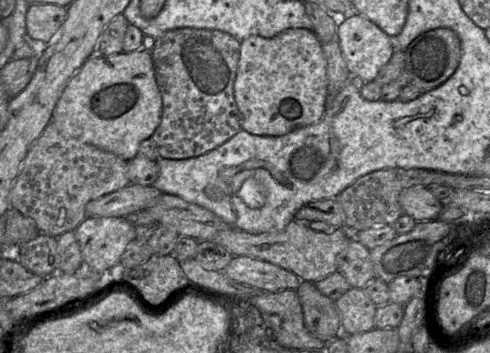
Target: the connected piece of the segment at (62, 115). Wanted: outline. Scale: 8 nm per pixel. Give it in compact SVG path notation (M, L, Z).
M149 47L104 56L89 56L70 78L52 113L51 123L65 138L77 139L130 161L137 154L139 144L150 138L161 121L162 98L158 89L154 64Z

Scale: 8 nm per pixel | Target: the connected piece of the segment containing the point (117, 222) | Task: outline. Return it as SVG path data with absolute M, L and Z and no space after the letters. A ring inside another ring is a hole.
M86 217L74 233L83 262L96 272L119 263L128 244L136 239L136 227L125 217Z

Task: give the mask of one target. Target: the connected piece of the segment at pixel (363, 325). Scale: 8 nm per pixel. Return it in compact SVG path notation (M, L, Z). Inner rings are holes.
M350 288L335 303L340 314L343 335L350 336L375 328L377 306L364 289Z

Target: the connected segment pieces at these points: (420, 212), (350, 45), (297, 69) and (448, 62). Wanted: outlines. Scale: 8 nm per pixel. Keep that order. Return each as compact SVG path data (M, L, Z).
M423 185L404 189L400 194L399 203L403 213L417 222L437 219L443 208L441 201Z
M328 12L328 14L336 21L337 40L351 76L358 76L365 82L373 81L395 51L393 38L357 12L351 12L346 19L342 13Z
M289 28L271 38L251 35L240 41L233 94L242 130L281 136L318 122L327 107L327 86L327 61L313 30Z
M436 28L417 36L405 50L405 69L411 74L411 83L422 93L444 83L457 69L461 58L461 44L457 34L449 28Z

